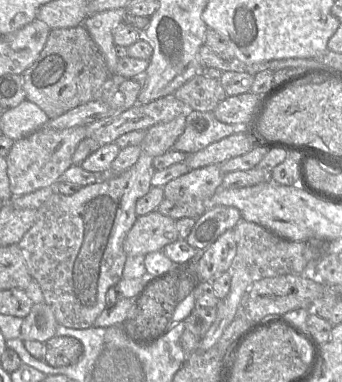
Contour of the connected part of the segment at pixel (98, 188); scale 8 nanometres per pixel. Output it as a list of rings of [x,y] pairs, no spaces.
[[[142,151],[138,161],[118,175],[99,176],[96,183],[82,187],[77,193],[65,196],[55,192],[38,210],[34,225],[18,243],[32,278],[40,286],[58,324],[72,329],[92,327],[106,307],[106,294],[110,287],[123,278],[127,259],[125,238],[137,219],[136,203],[152,187],[155,172],[154,158]]]

